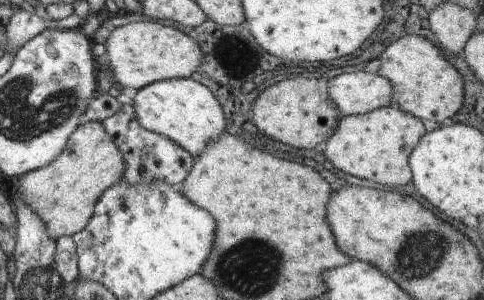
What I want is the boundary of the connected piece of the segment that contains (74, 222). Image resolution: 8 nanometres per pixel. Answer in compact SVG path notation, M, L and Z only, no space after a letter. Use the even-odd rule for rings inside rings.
M92 121L77 127L64 152L54 162L19 177L16 192L46 224L50 238L57 241L88 226L96 202L108 188L124 180L125 170L124 156L102 126L102 121Z

